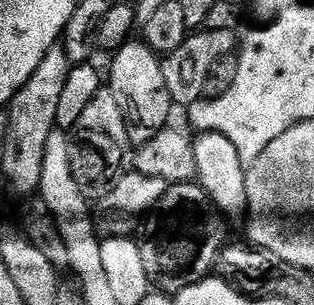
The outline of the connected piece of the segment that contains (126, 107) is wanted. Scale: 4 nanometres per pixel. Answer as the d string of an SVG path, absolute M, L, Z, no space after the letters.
M130 39L118 48L112 59L114 62L110 65L110 77L108 73L108 88L112 95L116 95L116 103L120 103L126 116L126 123L130 127L131 146L144 146L161 129L171 124L172 102L168 95L168 86L164 83L163 58L152 52L146 46L145 40Z

